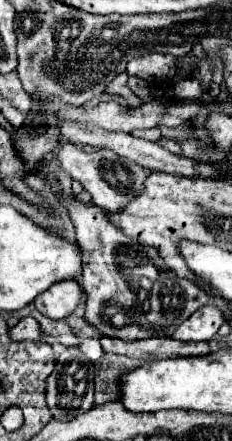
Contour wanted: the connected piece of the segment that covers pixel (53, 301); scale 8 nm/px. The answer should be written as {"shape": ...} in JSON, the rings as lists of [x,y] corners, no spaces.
{"shape":[[[67,280],[39,294],[39,298],[35,298],[35,308],[51,320],[61,320],[75,310],[75,306],[79,304],[79,298],[81,298],[79,284],[75,280]]]}

